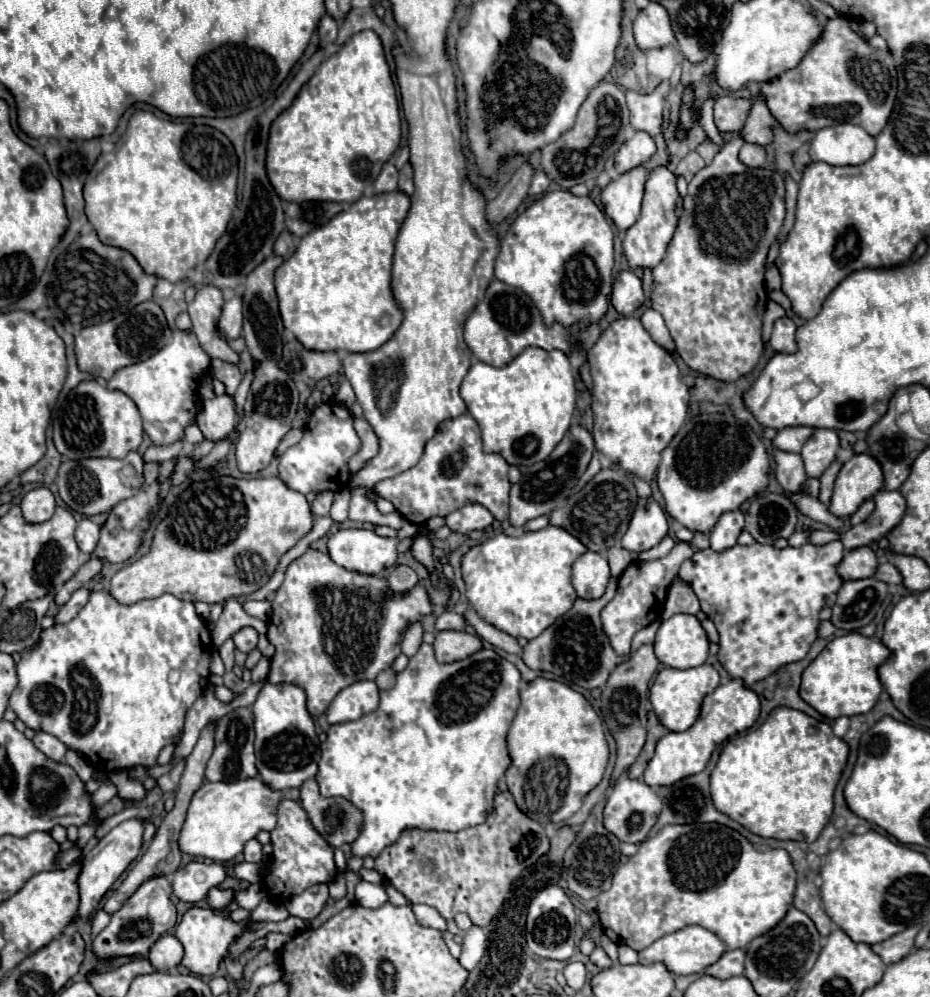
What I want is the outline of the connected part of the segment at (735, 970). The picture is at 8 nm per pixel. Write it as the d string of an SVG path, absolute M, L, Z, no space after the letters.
M728 950L724 952L724 956L714 962L712 966L708 966L704 970L704 974L714 976L714 978L732 978L732 976L740 976L744 972L744 950Z

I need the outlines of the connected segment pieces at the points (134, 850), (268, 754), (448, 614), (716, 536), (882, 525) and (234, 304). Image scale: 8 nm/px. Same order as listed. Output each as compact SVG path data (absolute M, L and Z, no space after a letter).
M126 820L122 824L118 824L116 828L112 828L82 860L82 868L80 868L80 874L78 874L78 890L80 890L80 906L78 906L78 914L76 918L78 920L88 920L102 896L110 890L110 886L118 880L118 876L128 868L128 864L140 854L140 848L142 848L142 832L144 832L144 822L142 820Z
M266 682L252 706L252 712L256 718L254 724L258 732L254 746L260 778L278 790L298 788L306 780L314 778L318 772L320 742L314 730L312 716L306 708L306 692L296 684Z
M446 610L438 620L436 620L436 630L464 630L466 622L460 614L454 610Z
M742 510L722 514L718 524L710 532L710 548L720 552L720 550L734 546L742 528L744 528L744 512Z
M878 490L874 494L874 504L876 504L876 508L874 508L874 512L870 514L870 518L866 522L862 522L858 526L852 526L848 532L844 532L840 536L842 544L848 550L878 542L892 528L896 528L900 524L900 520L904 518L906 500L898 490L894 490L894 492Z
M232 298L222 306L218 332L226 340L236 340L242 336L242 302L240 302L240 298Z

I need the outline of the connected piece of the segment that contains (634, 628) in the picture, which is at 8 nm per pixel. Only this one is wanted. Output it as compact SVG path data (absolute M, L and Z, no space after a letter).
M676 542L676 546L670 550L668 556L660 558L660 560L652 560L652 562L632 562L624 568L620 580L618 580L618 590L616 596L602 608L602 626L604 632L610 638L612 648L624 656L626 652L630 652L630 642L632 636L648 626L650 622L658 620L664 608L664 598L666 592L678 572L680 562L684 562L686 558L690 558L694 554L692 546L688 542Z

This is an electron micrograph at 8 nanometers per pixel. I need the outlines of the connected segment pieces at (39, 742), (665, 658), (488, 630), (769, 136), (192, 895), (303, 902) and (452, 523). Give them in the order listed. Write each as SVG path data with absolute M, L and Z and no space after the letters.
M36 732L34 736L34 746L44 752L48 758L52 758L54 762L64 762L64 756L66 752L70 750L66 744L62 744L56 736L50 736L48 732Z
M674 614L656 632L656 658L676 670L696 668L708 658L708 638L696 616Z
M468 608L468 610L464 612L464 618L466 618L466 622L476 630L476 634L478 634L480 638L484 638L486 642L490 642L492 646L502 648L502 650L512 652L512 654L520 654L520 646L518 646L518 642L516 642L510 634L498 630L496 626L488 624L484 618L480 618L480 616L476 614L474 608Z
M756 100L756 106L750 110L750 116L740 132L744 142L754 142L760 146L768 146L774 142L774 126L777 121L770 116L768 108L762 100Z
M190 862L190 864L186 864L182 870L174 872L174 876L172 876L172 890L174 890L174 894L176 894L180 900L196 904L196 902L204 900L212 888L220 886L220 884L226 880L226 876L228 876L228 874L226 874L226 862L212 862L212 864Z
M316 884L286 900L286 908L292 916L312 920L322 912L326 900L328 900L328 884Z
M466 504L458 512L446 516L446 524L452 532L468 534L474 530L484 530L494 522L492 514L480 504Z

